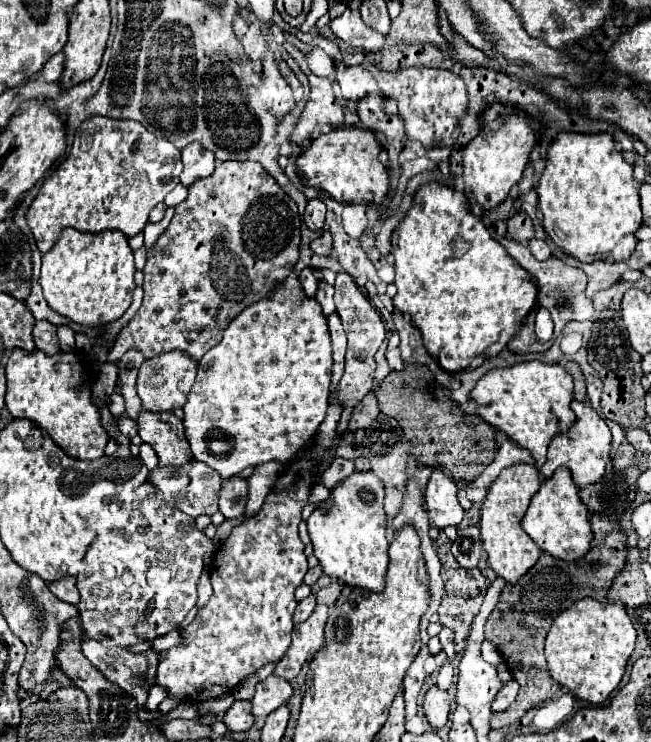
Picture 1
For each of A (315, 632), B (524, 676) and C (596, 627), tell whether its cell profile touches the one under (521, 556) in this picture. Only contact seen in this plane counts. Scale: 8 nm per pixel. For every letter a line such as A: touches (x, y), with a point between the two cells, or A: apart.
A: apart
B: touches (526, 571)
C: apart

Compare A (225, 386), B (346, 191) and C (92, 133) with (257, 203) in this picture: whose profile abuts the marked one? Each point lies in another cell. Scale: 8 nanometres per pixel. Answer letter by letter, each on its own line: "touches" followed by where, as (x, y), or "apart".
A: touches (239, 313)
B: apart
C: touches (163, 230)

